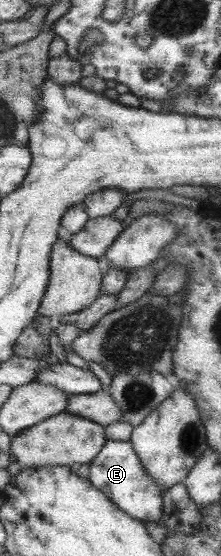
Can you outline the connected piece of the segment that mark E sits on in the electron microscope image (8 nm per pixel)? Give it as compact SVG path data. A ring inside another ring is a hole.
M110 440L102 447L100 454L90 464L88 479L96 488L101 489L114 504L135 519L156 522L165 514L165 494L157 480L145 470L137 449L131 442Z

